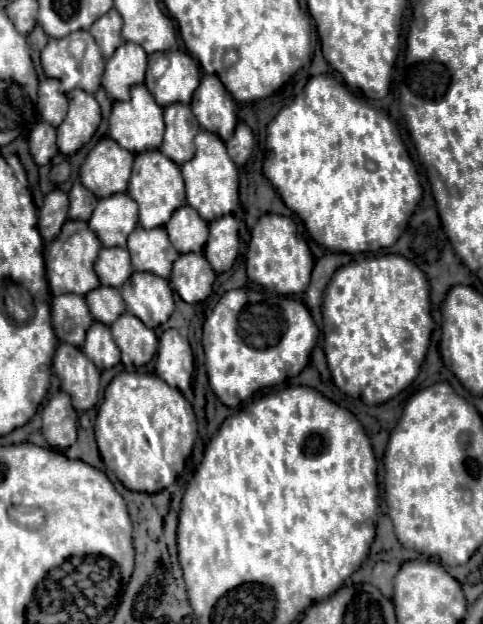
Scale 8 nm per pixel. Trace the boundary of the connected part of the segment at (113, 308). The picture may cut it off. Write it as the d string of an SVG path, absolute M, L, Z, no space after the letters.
M96 287L86 295L86 303L96 321L112 325L126 309L124 299L116 287Z

